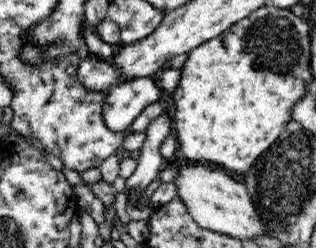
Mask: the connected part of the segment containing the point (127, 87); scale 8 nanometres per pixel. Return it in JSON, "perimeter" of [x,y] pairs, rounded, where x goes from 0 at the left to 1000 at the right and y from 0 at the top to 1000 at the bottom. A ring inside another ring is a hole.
{"perimeter":[[[446,310],[383,331],[329,387],[326,484],[345,520],[389,536],[462,427],[503,403],[519,403],[519,375],[497,319]]]}

